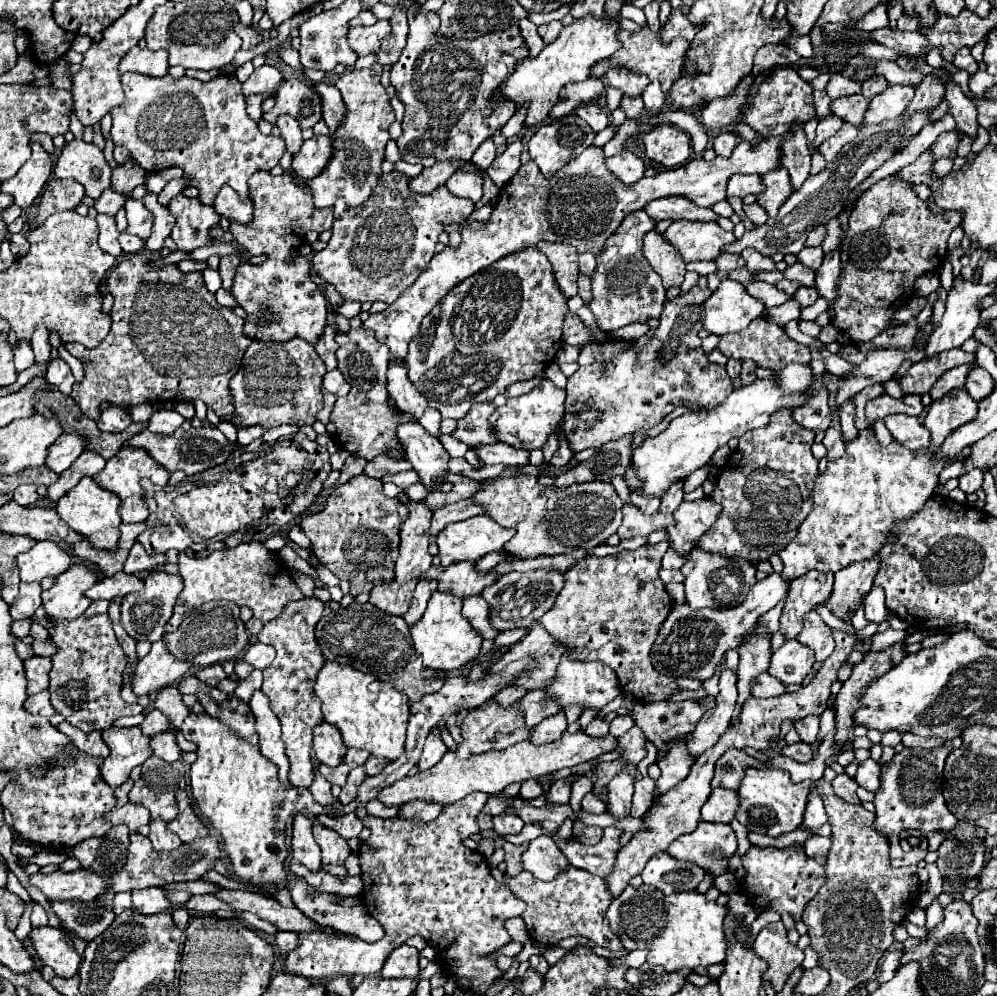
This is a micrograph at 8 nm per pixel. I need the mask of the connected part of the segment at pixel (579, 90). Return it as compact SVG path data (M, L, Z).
M587 78L583 82L573 82L565 84L561 90L559 102L553 106L553 112L549 114L551 118L561 118L573 112L573 108L579 108L581 104L591 104L603 96L603 82Z

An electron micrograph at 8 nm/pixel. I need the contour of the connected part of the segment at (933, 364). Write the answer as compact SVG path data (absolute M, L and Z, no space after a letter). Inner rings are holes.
M953 348L949 352L943 352L941 356L935 356L933 360L921 360L915 362L903 378L899 378L901 388L905 394L929 394L933 384L939 380L943 372L949 368L955 368L959 364L975 364L977 356L971 352L963 352L961 348Z

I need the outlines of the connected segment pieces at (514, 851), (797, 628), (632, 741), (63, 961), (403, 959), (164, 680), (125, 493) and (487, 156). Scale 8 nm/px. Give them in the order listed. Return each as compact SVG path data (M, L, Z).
M505 842L505 874L507 876L517 876L523 868L521 868L521 854L525 852L527 844L521 844L521 846L515 846L511 842Z
M811 570L807 572L805 576L799 576L791 582L789 586L789 594L787 594L787 600L785 600L785 608L781 612L781 632L785 634L785 640L795 640L803 628L803 618L809 610L813 610L817 604L823 604L827 602L829 598L829 592L833 590L833 572L817 572L817 570Z
M631 728L625 736L621 736L617 740L617 752L621 752L621 760L625 762L623 766L623 772L627 772L629 776L637 778L639 776L639 762L647 756L647 750L645 750L645 736L639 728Z
M45 926L45 928L33 930L31 936L33 936L33 946L35 946L39 958L47 966L51 966L57 976L61 976L61 978L75 976L75 972L81 964L81 956L77 954L73 940L65 932Z
M401 944L389 954L381 970L383 978L411 978L419 980L419 950L407 944Z
M159 640L151 646L151 652L137 662L131 688L137 696L149 696L153 692L159 692L165 686L175 684L189 670L191 670L191 664L185 664L169 656L167 648Z
M123 446L109 462L107 466L103 468L103 472L99 472L95 476L95 482L117 494L121 498L121 520L123 522L145 522L149 512L147 512L147 506L143 502L143 486L141 486L141 480L147 478L151 484L157 484L157 486L165 486L167 480L169 480L169 472L159 464L155 462L145 450L141 448L129 448L129 446Z
M485 140L485 144L481 144L481 148L477 148L477 152L473 154L473 164L477 164L481 170L487 170L491 166L491 162L495 160L495 144L493 140Z

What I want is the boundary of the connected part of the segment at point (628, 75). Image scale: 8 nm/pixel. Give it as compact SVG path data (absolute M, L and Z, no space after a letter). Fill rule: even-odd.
M613 70L613 72L607 72L605 78L607 78L607 86L619 88L623 94L633 96L633 98L641 96L643 90L649 86L649 80L641 74L637 74L637 72L617 72L617 70Z

